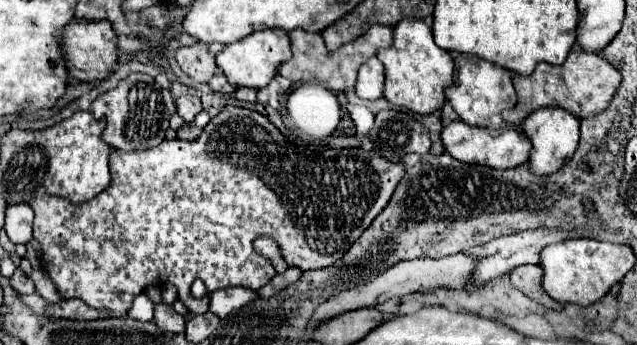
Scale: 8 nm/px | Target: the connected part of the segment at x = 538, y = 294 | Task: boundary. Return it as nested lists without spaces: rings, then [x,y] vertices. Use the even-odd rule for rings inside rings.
[[[523,265],[523,267],[515,267],[509,273],[509,281],[513,287],[517,287],[519,291],[523,291],[527,297],[531,297],[533,301],[551,307],[551,309],[563,309],[561,303],[557,303],[555,299],[551,299],[541,281],[543,281],[543,269],[539,265]]]

